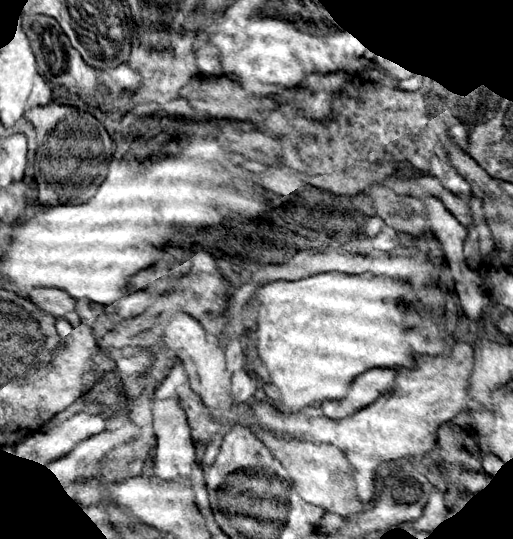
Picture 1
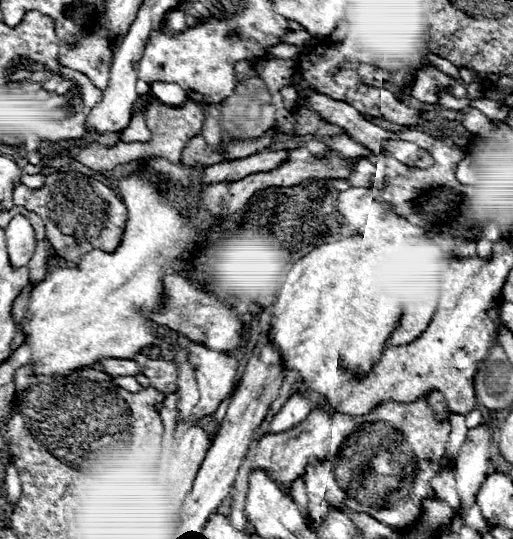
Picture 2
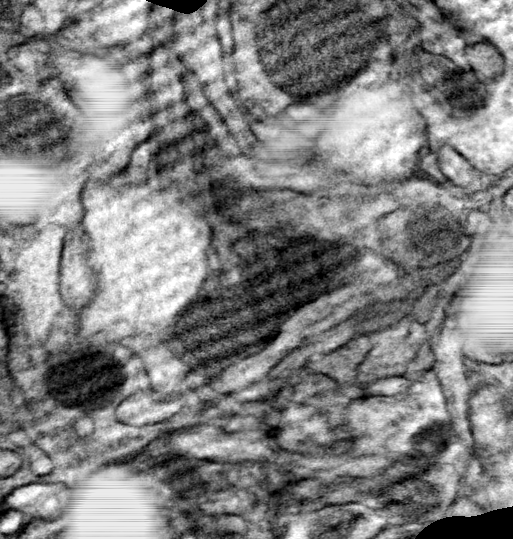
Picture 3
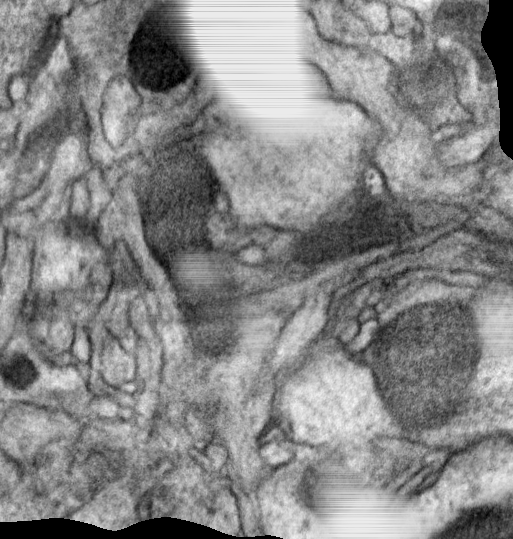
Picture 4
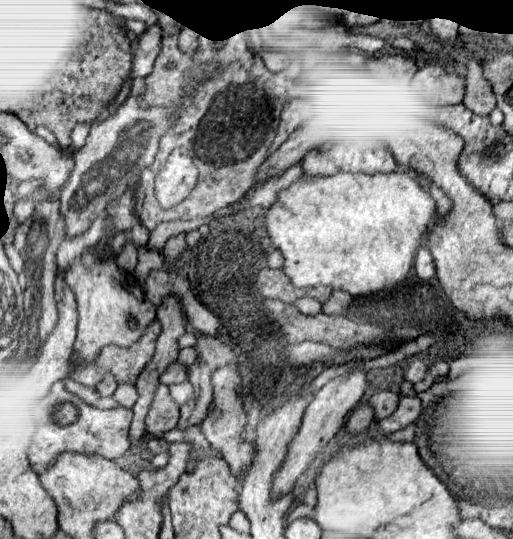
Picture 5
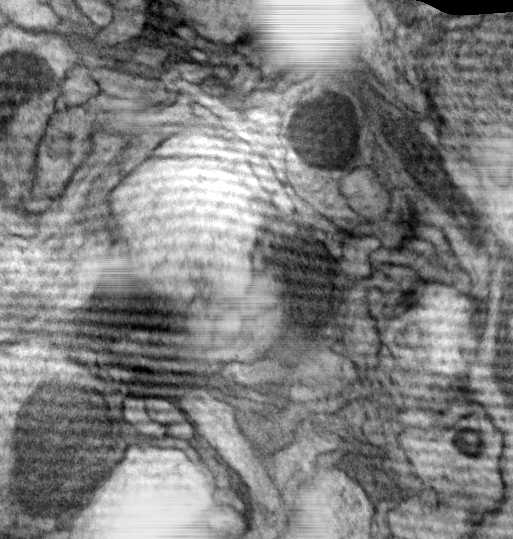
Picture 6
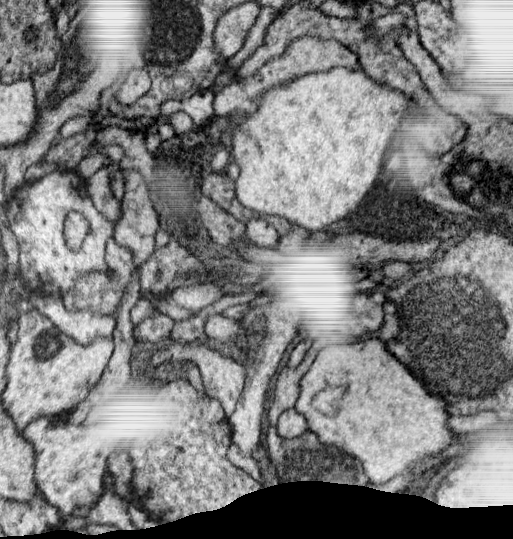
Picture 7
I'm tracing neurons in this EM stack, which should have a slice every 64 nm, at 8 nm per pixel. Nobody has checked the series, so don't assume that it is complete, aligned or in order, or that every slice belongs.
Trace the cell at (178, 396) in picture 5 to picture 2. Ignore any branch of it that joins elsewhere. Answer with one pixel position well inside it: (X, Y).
(197, 154)

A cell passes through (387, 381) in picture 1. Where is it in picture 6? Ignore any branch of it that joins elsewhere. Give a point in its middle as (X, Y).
(192, 144)

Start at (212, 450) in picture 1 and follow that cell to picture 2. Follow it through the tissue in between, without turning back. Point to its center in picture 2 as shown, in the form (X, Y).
(297, 493)

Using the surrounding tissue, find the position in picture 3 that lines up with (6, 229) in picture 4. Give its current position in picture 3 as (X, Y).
(286, 483)

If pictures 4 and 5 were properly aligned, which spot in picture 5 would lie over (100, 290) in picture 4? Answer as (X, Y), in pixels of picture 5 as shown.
(147, 342)

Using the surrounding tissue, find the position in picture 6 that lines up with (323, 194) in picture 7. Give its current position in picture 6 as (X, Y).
(170, 274)

